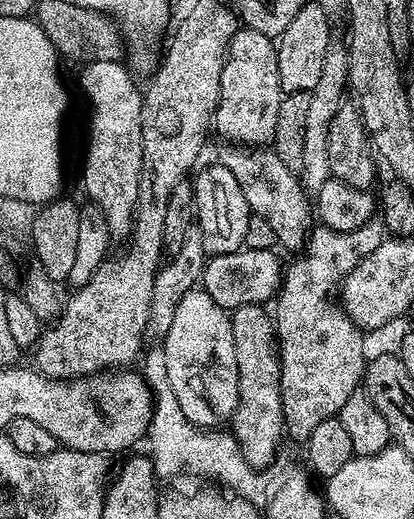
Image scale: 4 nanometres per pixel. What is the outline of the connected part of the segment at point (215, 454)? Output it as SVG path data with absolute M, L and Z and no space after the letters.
M161 346L149 351L142 366L142 374L151 388L154 396L152 404L152 423L148 427L146 443L149 443L156 452L151 452L150 458L153 465L156 466L157 480L176 479L179 475L193 475L196 479L213 479L213 484L219 485L221 488L227 489L235 494L245 497L251 496L252 490L256 487L257 468L251 467L246 461L246 457L242 457L240 447L236 444L236 438L230 433L224 435L216 435L220 433L211 433L209 430L192 426L188 422L188 418L182 413L182 405L178 405L178 397L174 397L173 389L170 386L169 378L166 375L165 353Z

